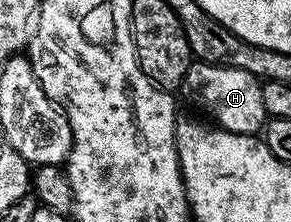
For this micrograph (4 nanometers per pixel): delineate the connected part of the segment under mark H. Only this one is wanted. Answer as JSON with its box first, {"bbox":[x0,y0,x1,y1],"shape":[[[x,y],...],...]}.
{"bbox":[181,61,269,135],"shape":[[[195,61],[185,73],[181,91],[197,106],[204,107],[224,132],[232,135],[253,135],[262,132],[269,118],[265,101],[261,101],[262,88],[263,83],[255,76],[245,73],[245,69],[218,67],[212,63]]]}

